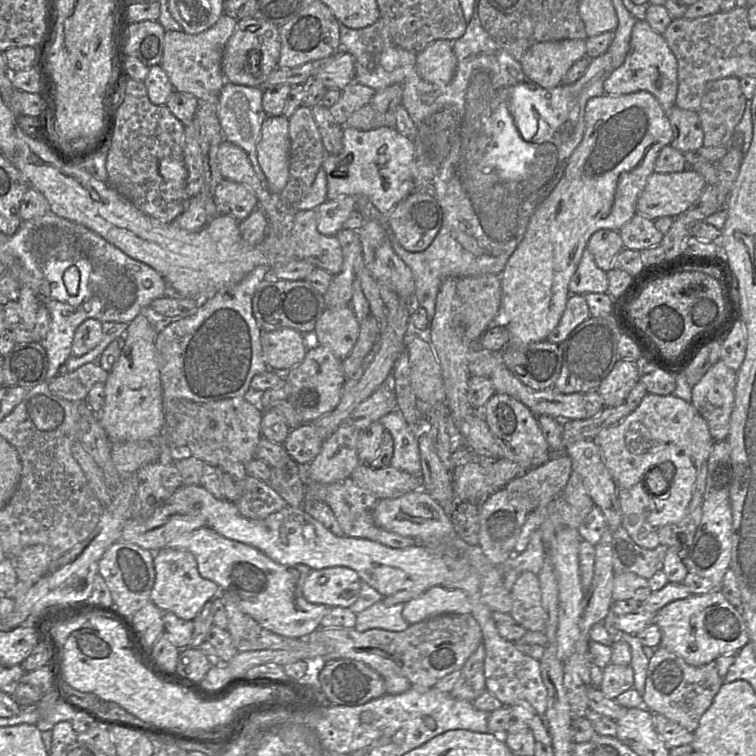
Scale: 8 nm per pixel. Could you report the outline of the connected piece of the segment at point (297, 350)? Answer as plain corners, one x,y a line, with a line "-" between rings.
291,328
263,331
261,345
264,359
272,370
288,370
296,366
308,351
304,335

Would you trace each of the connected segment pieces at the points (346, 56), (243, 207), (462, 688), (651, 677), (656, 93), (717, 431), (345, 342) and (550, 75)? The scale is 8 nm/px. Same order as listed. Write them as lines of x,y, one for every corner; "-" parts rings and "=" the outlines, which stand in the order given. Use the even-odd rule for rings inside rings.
338,51
325,61
312,80
321,81
328,89
340,90
354,81
354,58
351,54
=
222,179
214,190
214,202
219,215
231,215
238,221
244,220
258,208
259,201
247,186
=
481,644
460,669
453,671
459,673
459,677
448,692
452,697
474,702
486,690
485,654
484,644
=
657,646
649,657
646,672
643,703
654,714
660,714
693,732
701,716
711,705
723,679
719,676
714,660
693,666
675,653
=
638,20
633,27
630,47
624,63
604,80
608,95
622,95
638,91
651,93
667,113
676,106
678,90
678,62
663,35
654,31
646,20
=
719,360
692,388
691,404
707,422
713,440
718,442
729,433
736,382
737,371
=
349,305
326,309
315,325
317,342
325,345
340,359
353,349
359,337
360,322
=
565,39
532,45
520,63
524,74
543,88
559,86
571,66
586,56
586,40

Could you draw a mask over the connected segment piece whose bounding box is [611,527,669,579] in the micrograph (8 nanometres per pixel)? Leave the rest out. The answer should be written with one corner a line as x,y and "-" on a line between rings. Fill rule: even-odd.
618,527
611,533
614,574
631,572
649,579
654,573
662,570
668,546
659,544
651,549
642,548
623,527

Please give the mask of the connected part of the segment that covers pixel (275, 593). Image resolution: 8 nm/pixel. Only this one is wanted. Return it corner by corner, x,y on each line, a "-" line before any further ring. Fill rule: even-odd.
209,527
184,533
166,548
185,550
193,554
200,575
216,583
221,592
233,593
240,609
260,626
276,634
302,638
320,628
322,618
331,606
308,602
302,593
305,579
313,569
306,565
281,565
259,549
228,539

